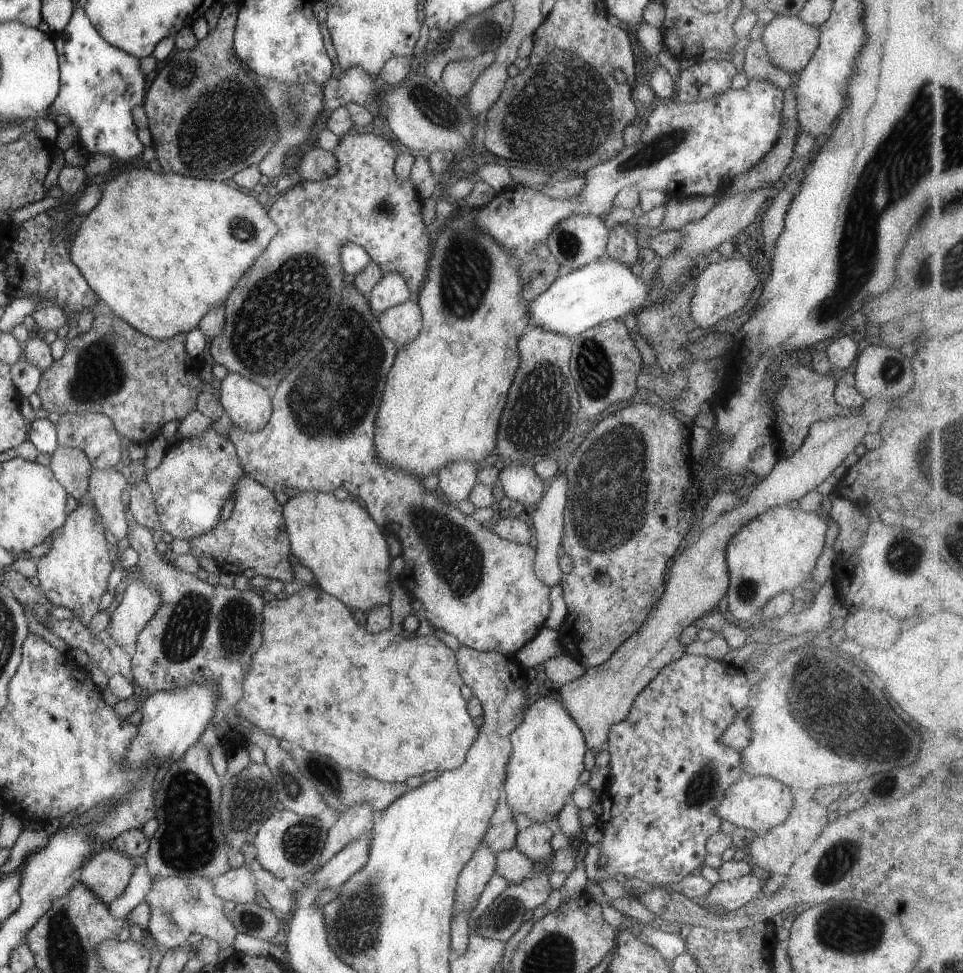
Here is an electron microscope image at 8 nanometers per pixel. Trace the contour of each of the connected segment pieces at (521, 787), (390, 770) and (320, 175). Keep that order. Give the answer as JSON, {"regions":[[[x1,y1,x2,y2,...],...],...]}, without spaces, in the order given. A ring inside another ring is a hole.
{"regions":[[[536,696,525,708,521,723,509,734,509,740,511,750,506,762,503,790,512,820,514,816,525,816,533,823,550,824,550,819,558,813,564,800,578,787,577,777,583,771,586,750,582,732,560,702]],[[302,583,299,590,289,597,271,600,262,606,261,636,260,647,252,656,251,664,242,680,241,698,234,706,236,715,242,721,263,729,264,733,274,736,285,746,297,746,329,757,345,770,386,783,404,783,409,776,419,776,423,772,442,773,463,764,465,753,475,740,478,728,473,726,473,720,466,709,466,700,461,697,462,678,458,673,454,652,433,635,407,636,387,629,377,636,371,636,365,632,364,626,361,628,355,624,355,620,347,612,347,607,340,600,323,592,314,584]],[[313,146,298,161,301,181,320,181,335,174,336,160,331,151]]]}

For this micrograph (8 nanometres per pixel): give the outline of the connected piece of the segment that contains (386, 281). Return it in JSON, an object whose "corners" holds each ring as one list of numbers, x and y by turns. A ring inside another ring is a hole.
{"corners":[[385,274,375,286,372,286,367,304,372,313,379,318,384,310,394,307,409,298,410,290,406,287,405,281,396,274]]}

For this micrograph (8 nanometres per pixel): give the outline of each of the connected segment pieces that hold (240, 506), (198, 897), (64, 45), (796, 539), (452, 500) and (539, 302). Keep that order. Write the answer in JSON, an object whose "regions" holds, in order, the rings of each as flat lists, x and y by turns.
{"regions":[[[243,474,235,481,232,495,233,507,229,518,219,521,205,534,189,539,189,553,195,558,201,554,212,558,218,573,239,575,249,568,256,575,277,579,284,584,294,580,287,561,290,544,282,517,282,506,277,503,273,493]],[[153,877,150,880,149,890,143,895,143,902,149,907,149,916,146,930,150,933,152,938,160,947,162,952,167,949,176,947,185,943,189,934,198,932,203,937,211,938,219,944,220,949,224,949,227,946,232,946,233,939,238,933,236,928,232,925,232,922,224,915,222,909,222,901,220,898,214,895,213,881,206,879,206,877,191,877,191,878,179,878,179,877]],[[78,3,72,4,72,13,65,28,56,35,51,35,51,38,57,53,59,92,48,108,49,116,68,116,69,124,73,124,77,131,75,142,79,142,89,156,105,154,124,164,128,159,141,154,144,146,136,135,138,128,132,117,132,110,142,104,146,93,145,75,140,69,139,59,105,42]],[[771,507,743,525,727,541,726,615,741,625,756,620,762,606,779,593,792,593,811,574,825,544,828,526,818,512]],[[457,461,450,466,440,468,437,472,436,491,447,504,453,505,467,498,469,491,476,484,477,470,474,465,469,461]],[[600,257,571,272,562,272,532,301,527,303,529,327,537,327,567,338,603,321,621,319,629,312,636,312,645,299,645,286,633,276,629,267]]]}

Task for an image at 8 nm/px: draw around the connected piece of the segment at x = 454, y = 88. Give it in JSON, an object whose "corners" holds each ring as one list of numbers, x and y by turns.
{"corners":[[487,51,472,59,449,61,440,74,445,92,459,100,465,98,477,75,494,61,494,52]]}

